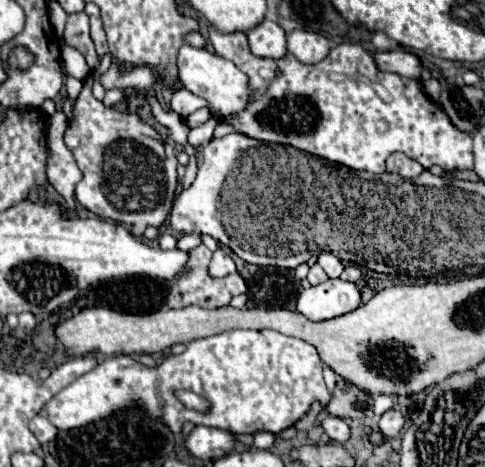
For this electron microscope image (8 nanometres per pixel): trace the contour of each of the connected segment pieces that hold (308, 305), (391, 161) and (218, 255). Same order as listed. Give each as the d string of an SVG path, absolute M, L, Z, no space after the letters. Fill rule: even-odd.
M340 278L326 280L318 286L302 290L298 296L296 310L308 320L320 322L344 316L356 310L362 302L362 290L354 282L344 282Z
M402 152L392 154L392 156L386 160L386 168L388 168L388 172L400 174L402 178L416 178L416 176L424 170L416 160L410 160L410 158L404 156Z
M218 248L212 256L212 262L210 262L210 274L214 278L222 278L222 276L232 274L232 272L236 272L234 260L230 258L230 254L224 248Z

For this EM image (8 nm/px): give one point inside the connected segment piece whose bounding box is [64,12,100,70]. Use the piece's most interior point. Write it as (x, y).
(77, 33)

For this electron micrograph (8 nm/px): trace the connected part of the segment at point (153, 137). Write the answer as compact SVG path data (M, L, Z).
M94 72L84 80L84 88L74 104L74 116L64 134L64 142L82 170L82 180L76 184L76 198L96 216L132 226L136 234L146 226L158 228L176 196L178 160L176 156L166 156L164 140L140 114L104 106L92 96L92 86Z

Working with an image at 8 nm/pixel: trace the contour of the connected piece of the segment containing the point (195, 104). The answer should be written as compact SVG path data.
M176 88L176 92L172 94L172 100L170 100L170 108L174 112L178 112L182 118L186 118L188 114L192 114L194 110L198 110L202 106L206 106L206 100L202 100L200 96L194 96L186 88Z

